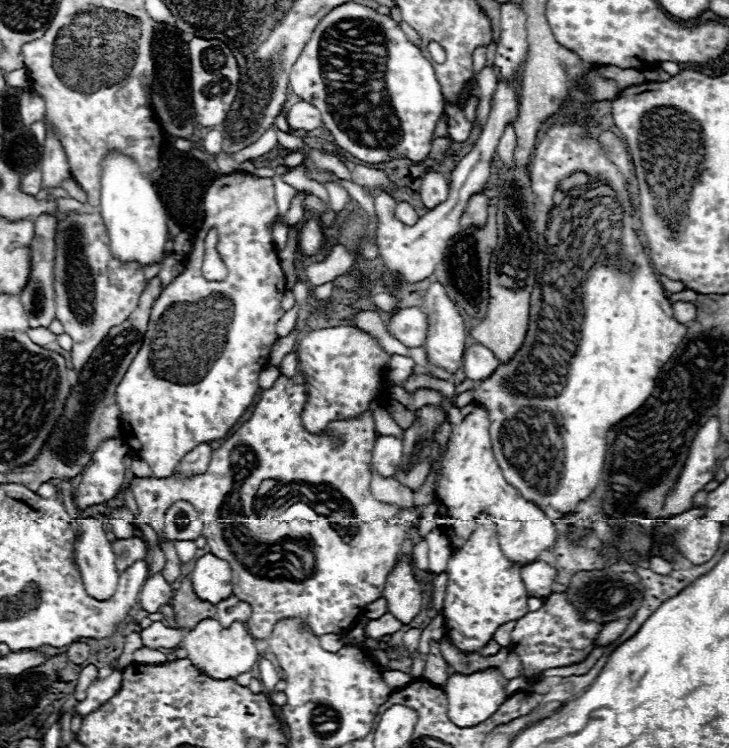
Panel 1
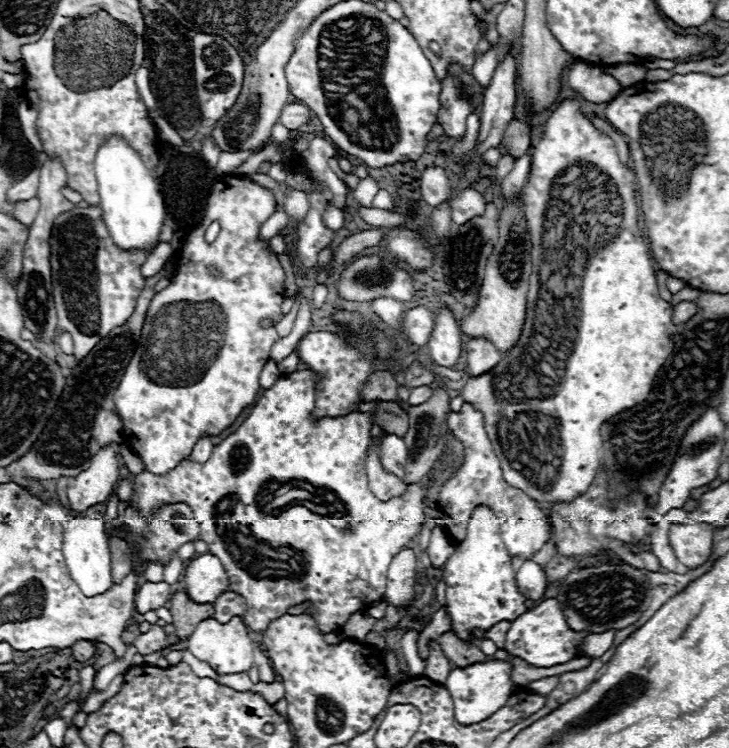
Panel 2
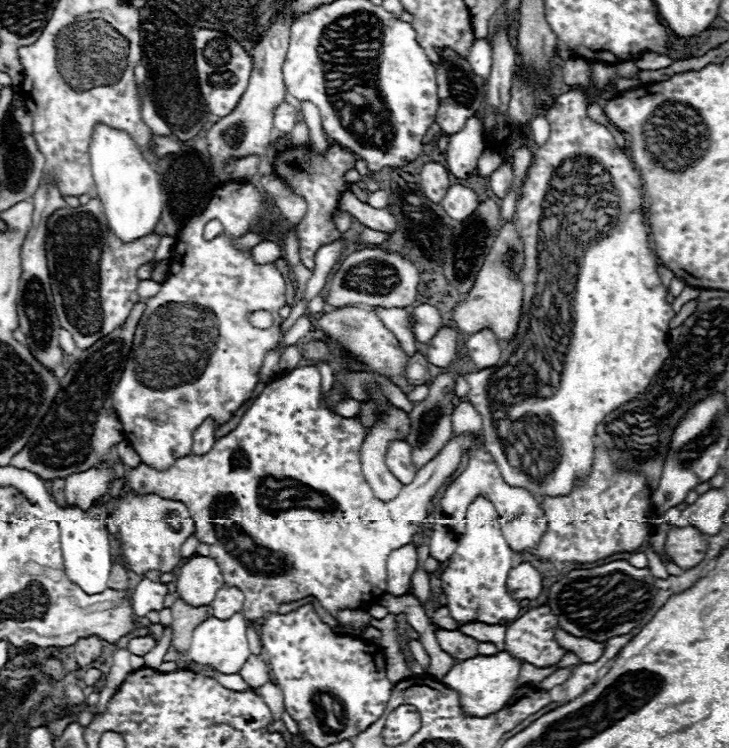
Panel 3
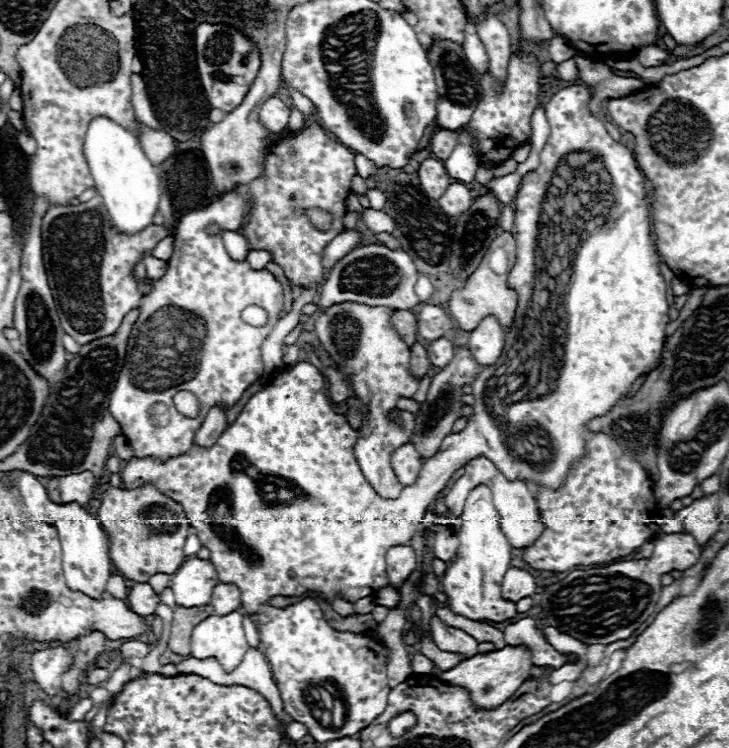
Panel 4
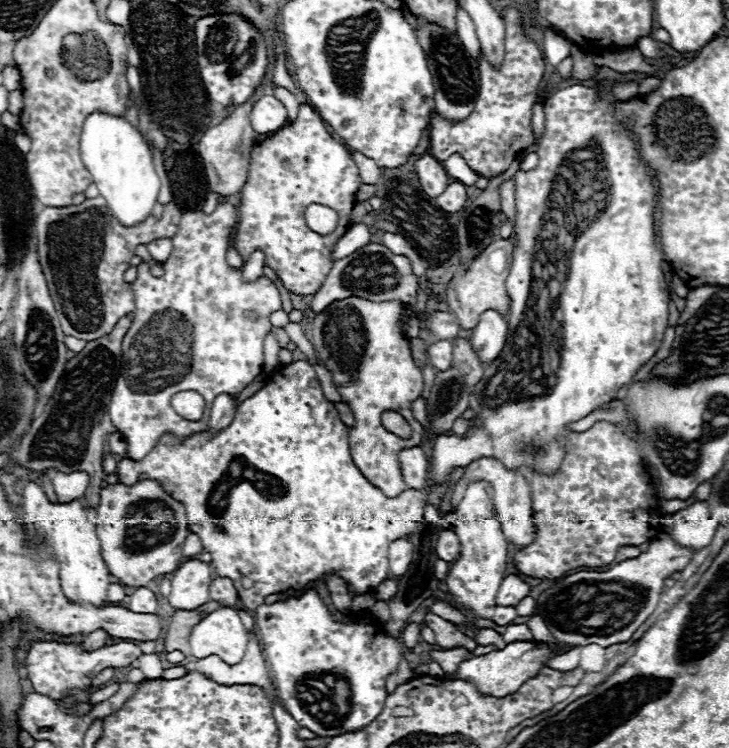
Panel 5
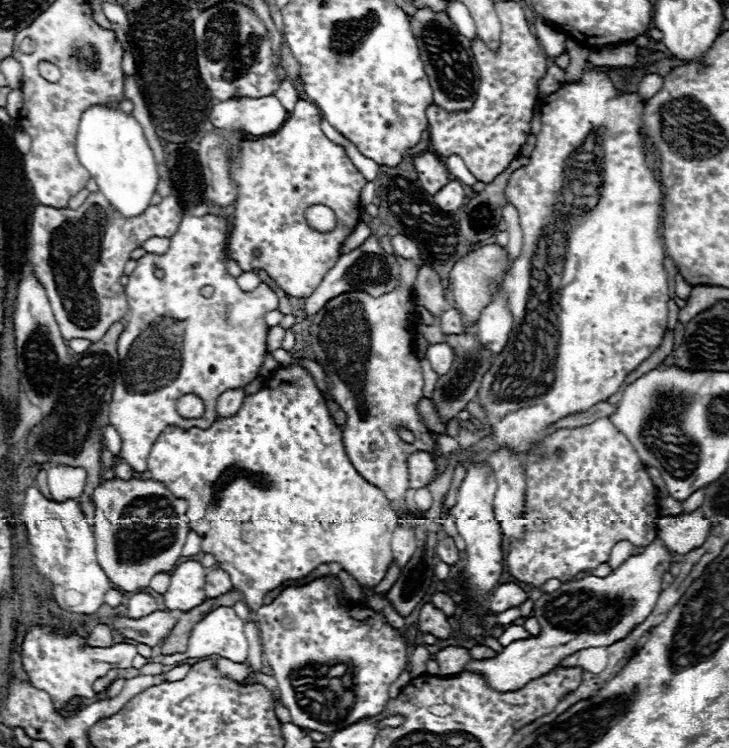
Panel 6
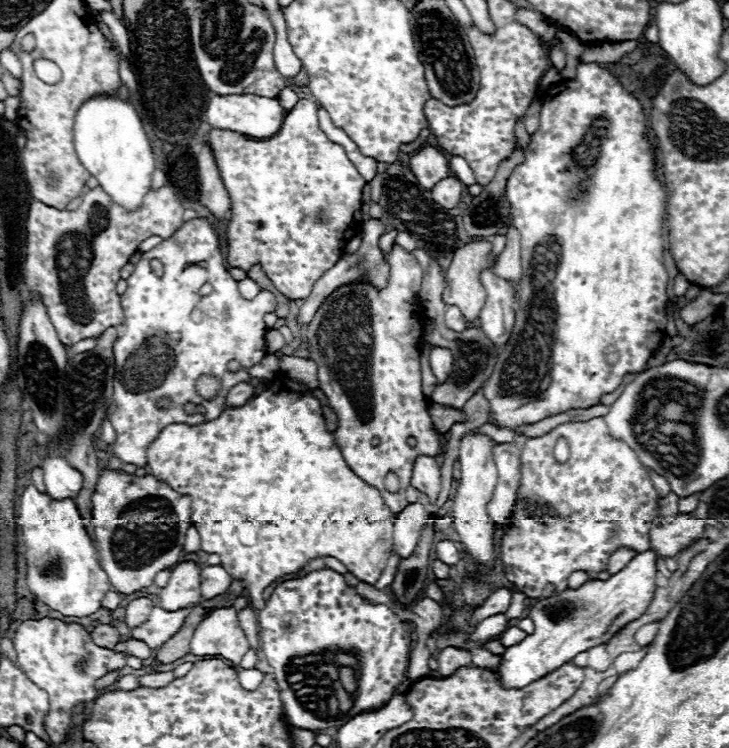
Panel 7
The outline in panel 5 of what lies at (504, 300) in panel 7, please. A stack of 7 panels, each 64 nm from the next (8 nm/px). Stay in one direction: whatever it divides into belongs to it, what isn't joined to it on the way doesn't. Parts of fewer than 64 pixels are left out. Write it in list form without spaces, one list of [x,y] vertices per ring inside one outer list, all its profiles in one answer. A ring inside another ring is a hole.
[[[486,310],[480,316],[480,322],[472,330],[470,344],[482,362],[492,362],[498,358],[506,344],[508,322],[494,310]]]

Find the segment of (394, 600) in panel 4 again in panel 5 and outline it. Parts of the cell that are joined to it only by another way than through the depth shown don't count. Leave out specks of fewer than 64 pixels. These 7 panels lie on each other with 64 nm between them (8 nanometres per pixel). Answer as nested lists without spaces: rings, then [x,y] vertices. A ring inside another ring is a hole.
[[[389,578],[382,582],[382,586],[378,586],[374,590],[376,594],[376,600],[384,600],[384,602],[390,602],[394,598],[394,594],[397,592],[398,580],[396,578]]]

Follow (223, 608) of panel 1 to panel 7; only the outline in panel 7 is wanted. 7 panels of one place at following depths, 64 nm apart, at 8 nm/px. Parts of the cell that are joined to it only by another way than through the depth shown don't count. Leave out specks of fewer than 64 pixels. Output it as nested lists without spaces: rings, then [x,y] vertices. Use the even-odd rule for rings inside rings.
[[[202,566],[202,596],[214,598],[230,588],[230,574],[222,566]]]

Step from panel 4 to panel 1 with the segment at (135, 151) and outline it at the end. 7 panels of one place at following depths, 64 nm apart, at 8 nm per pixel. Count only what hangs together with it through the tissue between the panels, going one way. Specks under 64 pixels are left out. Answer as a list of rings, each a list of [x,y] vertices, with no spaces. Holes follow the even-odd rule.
[[[112,154],[102,164],[100,216],[108,230],[110,252],[120,262],[138,262],[140,266],[148,266],[164,258],[168,240],[168,216],[162,200],[146,174],[140,174],[138,166],[122,154]]]

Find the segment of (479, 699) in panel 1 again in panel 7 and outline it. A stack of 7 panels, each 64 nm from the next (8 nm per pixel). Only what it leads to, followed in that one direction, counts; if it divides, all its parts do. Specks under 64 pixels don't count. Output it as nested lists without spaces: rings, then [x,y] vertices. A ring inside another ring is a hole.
[[[654,550],[640,552],[620,572],[608,580],[588,580],[580,588],[566,588],[556,596],[540,598],[528,612],[534,620],[534,634],[522,642],[508,646],[500,656],[500,664],[492,672],[500,678],[504,688],[524,688],[530,682],[554,672],[558,666],[570,662],[578,652],[606,644],[628,622],[640,618],[656,592],[656,560],[660,556]]]

